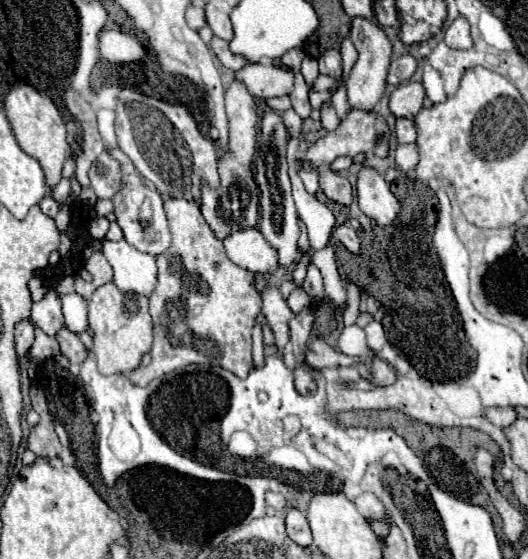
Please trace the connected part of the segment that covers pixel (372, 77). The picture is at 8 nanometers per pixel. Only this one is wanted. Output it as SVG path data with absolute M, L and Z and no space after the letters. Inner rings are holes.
M366 17L352 19L350 37L352 37L354 47L358 49L358 61L346 83L348 103L352 109L356 109L356 107L374 109L374 105L378 103L378 99L382 97L384 87L386 87L386 75L388 75L388 65L390 65L390 57L392 57L392 43L380 25L376 25L372 19L366 19Z

